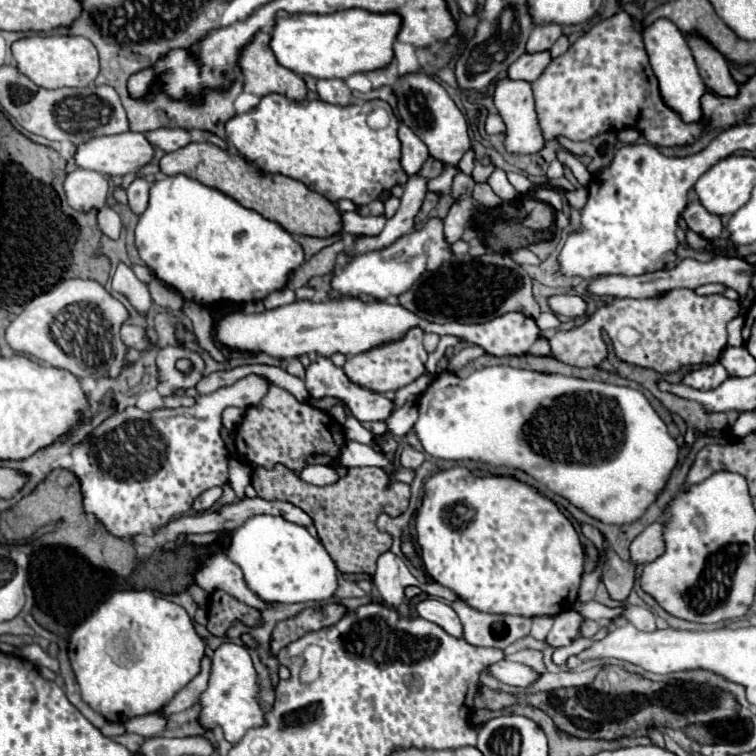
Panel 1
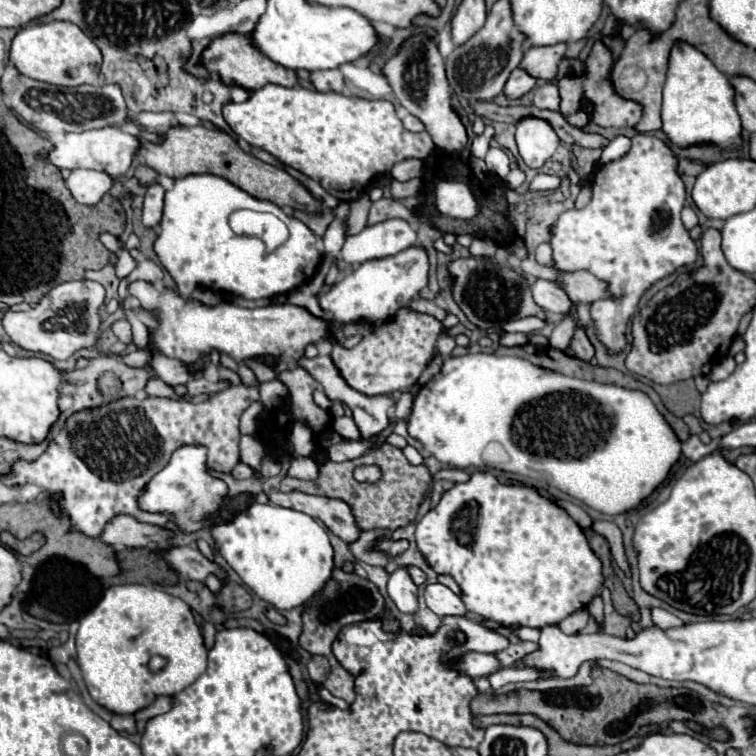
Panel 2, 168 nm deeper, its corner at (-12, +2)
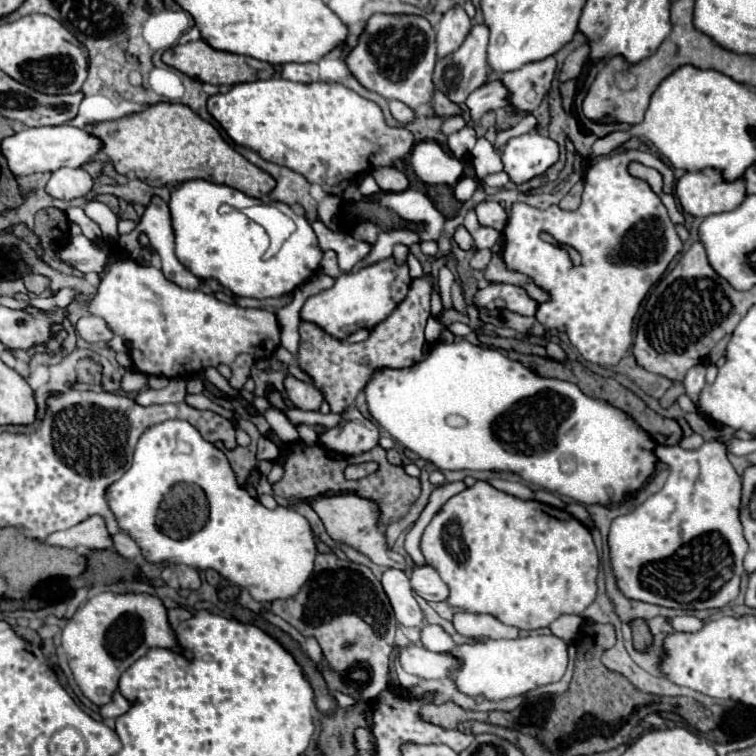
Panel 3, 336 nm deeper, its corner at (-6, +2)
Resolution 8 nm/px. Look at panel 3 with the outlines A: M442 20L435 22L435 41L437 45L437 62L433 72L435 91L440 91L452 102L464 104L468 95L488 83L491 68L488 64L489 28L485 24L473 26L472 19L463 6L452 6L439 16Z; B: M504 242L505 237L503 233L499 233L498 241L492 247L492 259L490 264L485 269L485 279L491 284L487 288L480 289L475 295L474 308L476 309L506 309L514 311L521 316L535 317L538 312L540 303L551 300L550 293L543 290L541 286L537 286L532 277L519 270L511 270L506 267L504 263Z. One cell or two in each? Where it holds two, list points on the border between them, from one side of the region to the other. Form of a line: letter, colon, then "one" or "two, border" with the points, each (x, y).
A: two, border (472, 25), (463, 41), (455, 50), (437, 59)
B: two, border (491, 283), (502, 282), (520, 285), (539, 303)

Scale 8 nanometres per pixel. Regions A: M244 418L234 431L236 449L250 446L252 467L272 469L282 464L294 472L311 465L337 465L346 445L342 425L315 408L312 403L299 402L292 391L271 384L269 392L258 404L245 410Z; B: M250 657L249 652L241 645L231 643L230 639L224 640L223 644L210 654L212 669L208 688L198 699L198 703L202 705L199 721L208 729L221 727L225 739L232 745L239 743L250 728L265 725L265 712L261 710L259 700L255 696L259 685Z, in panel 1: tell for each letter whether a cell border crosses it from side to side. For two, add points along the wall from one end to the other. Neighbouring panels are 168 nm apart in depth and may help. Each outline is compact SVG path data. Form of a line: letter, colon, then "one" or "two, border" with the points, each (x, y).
A: one
B: one

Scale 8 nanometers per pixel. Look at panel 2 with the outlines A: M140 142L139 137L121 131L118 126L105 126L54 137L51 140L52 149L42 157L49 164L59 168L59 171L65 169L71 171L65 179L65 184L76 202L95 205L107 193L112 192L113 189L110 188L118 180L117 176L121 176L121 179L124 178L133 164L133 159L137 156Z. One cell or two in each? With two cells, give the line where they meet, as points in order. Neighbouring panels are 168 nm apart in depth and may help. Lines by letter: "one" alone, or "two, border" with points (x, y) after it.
A: two, border (70, 170), (77, 168), (98, 169), (105, 172), (114, 181)

